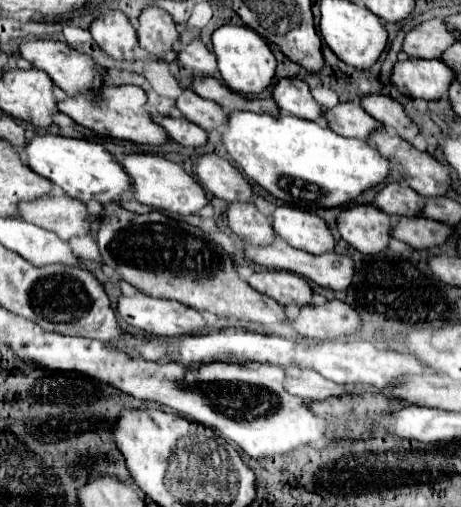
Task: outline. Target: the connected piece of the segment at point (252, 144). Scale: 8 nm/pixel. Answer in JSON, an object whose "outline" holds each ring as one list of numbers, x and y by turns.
{"outline":[[232,111,228,115,226,127,222,129,222,143,228,155,236,161,240,171,264,187,276,199,294,205,298,209,318,209,318,207,338,207,352,199,356,199,362,191,378,185,388,175,388,161,366,141,362,139,346,139,336,135,332,129,316,123,304,121,294,115,260,115,252,111]]}

